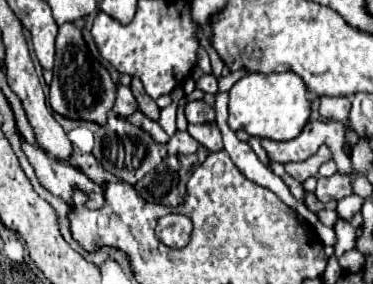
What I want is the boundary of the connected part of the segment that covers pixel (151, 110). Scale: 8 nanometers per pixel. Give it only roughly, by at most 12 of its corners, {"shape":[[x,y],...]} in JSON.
{"shape":[[133,78],[131,90],[147,118],[159,120],[159,106],[147,96],[139,78]]}

